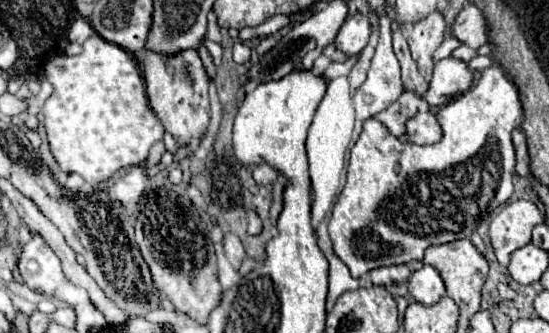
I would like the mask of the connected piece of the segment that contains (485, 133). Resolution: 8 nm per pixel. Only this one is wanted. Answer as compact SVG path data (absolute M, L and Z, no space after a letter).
M493 63L469 91L453 97L439 109L437 119L443 129L443 139L435 145L401 143L377 119L367 119L363 125L361 137L351 149L347 185L337 199L329 221L333 249L355 279L379 267L423 259L429 245L469 239L473 229L477 229L497 205L503 205L513 195L511 179L515 171L515 149L511 133L521 127L523 105L509 71L503 65Z

